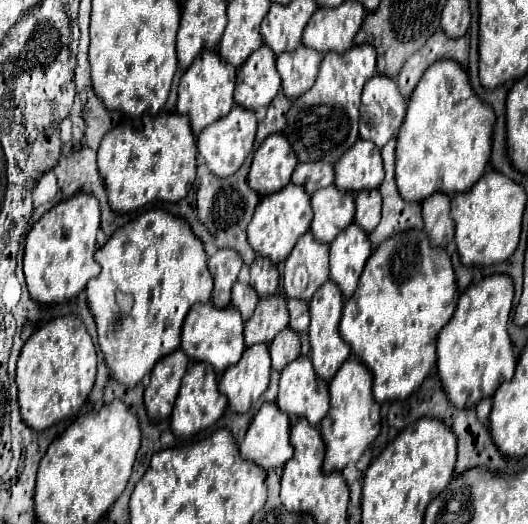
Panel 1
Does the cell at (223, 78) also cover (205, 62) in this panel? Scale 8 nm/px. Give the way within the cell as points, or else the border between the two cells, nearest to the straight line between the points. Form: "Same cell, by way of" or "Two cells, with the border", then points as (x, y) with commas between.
Same cell, by way of (215, 67)

